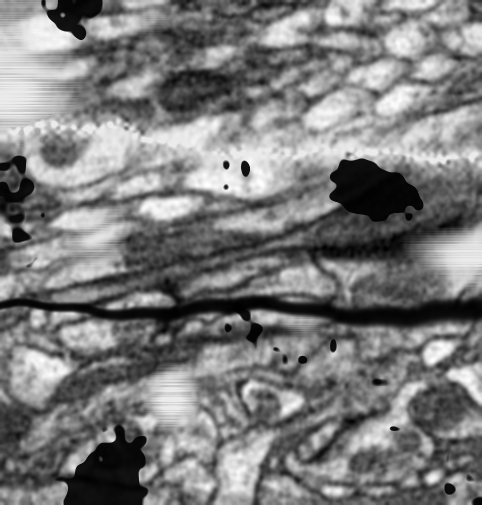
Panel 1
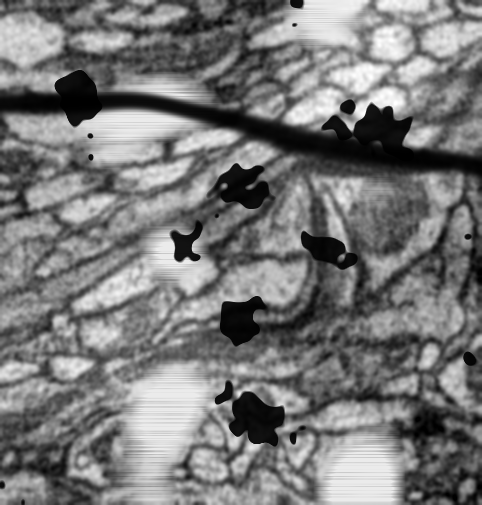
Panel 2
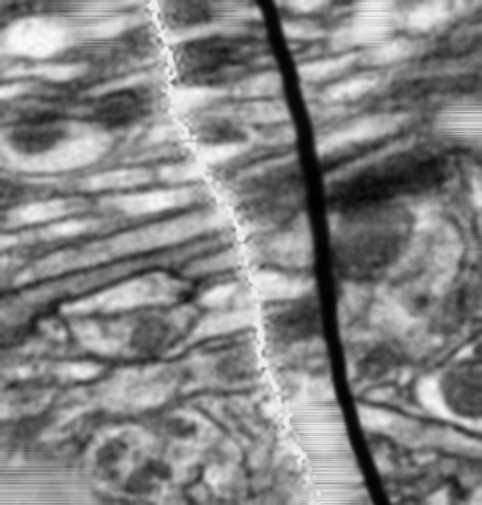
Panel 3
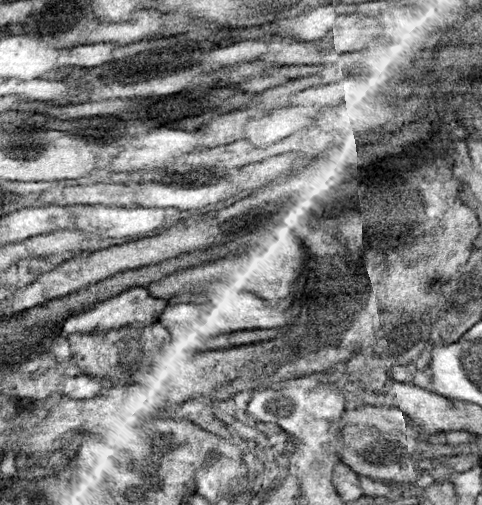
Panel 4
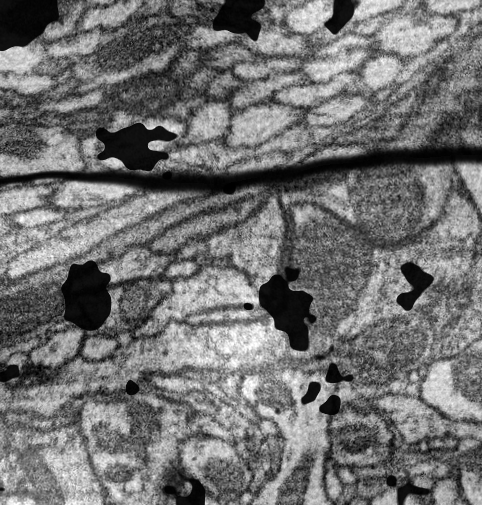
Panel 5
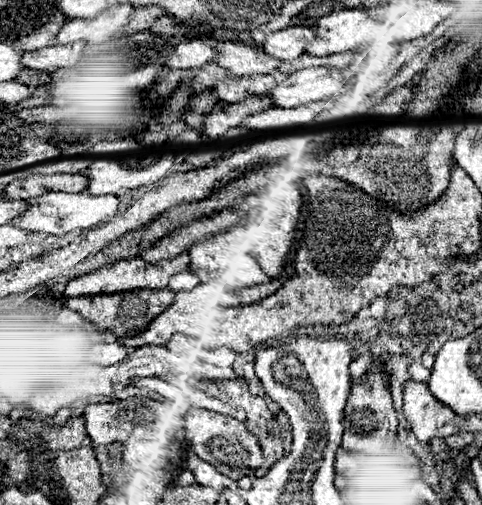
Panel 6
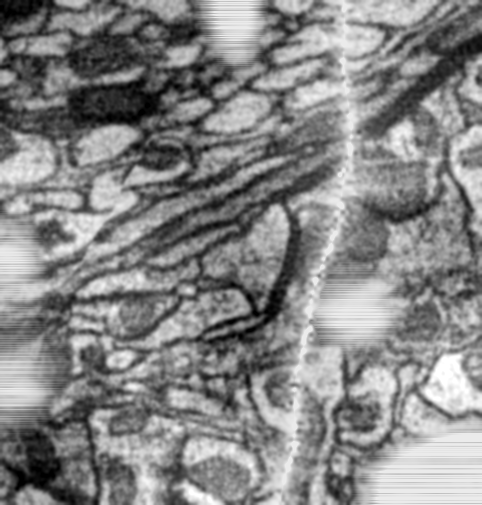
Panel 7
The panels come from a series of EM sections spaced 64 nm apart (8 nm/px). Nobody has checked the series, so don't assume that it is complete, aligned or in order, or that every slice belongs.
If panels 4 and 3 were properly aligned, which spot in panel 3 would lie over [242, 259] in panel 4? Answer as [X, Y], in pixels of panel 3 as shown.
[264, 215]

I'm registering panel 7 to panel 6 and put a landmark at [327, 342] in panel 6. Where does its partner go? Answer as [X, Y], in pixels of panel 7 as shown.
[318, 355]

